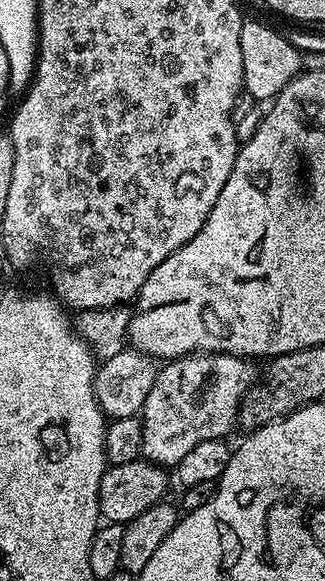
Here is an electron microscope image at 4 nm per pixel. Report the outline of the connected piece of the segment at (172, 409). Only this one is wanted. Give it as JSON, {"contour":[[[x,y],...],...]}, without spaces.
{"contour":[[[218,351],[168,360],[158,370],[147,401],[143,401],[139,416],[143,425],[142,456],[150,463],[173,469],[199,441],[225,439],[228,431],[238,426],[241,402],[255,382],[252,365],[248,358]]]}

